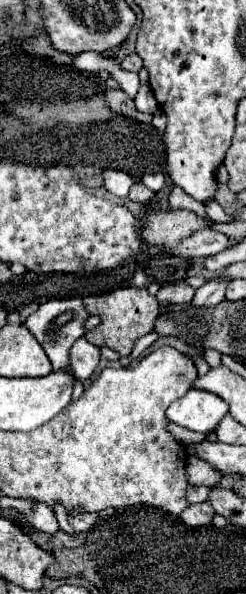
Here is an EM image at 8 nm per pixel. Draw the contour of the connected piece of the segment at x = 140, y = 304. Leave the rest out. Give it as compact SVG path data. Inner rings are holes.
M120 288L110 294L88 296L88 298L84 298L84 304L90 310L90 314L96 314L102 318L102 324L96 326L94 330L90 330L86 334L86 340L96 346L108 346L108 348L120 352L120 356L128 356L134 348L134 342L140 336L150 334L154 330L156 318L160 316L158 300L156 300L156 296L148 294L146 288Z

